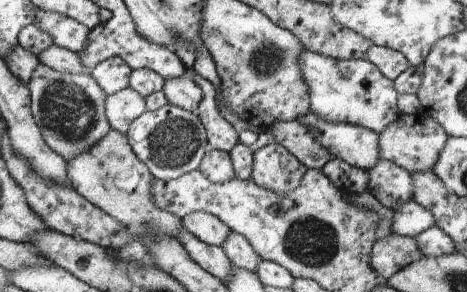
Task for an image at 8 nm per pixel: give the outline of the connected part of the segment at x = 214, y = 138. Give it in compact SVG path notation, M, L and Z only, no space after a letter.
M201 78L201 82L196 83L203 90L203 100L199 104L197 115L207 130L209 147L231 152L233 146L237 144L237 132L235 126L220 112L216 85L211 84L206 78Z

